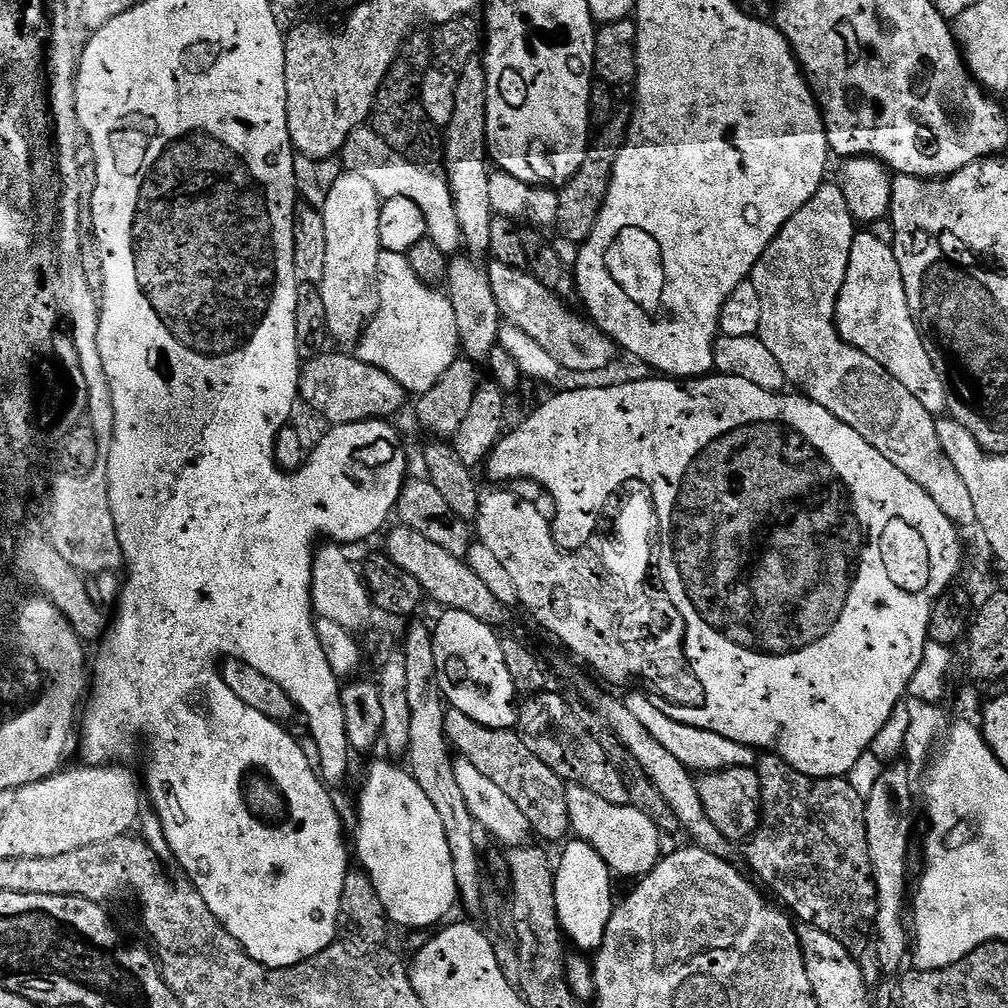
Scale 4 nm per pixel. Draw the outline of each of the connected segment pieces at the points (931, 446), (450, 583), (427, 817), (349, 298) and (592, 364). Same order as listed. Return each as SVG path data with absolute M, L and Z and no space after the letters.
M836 182L824 183L814 198L810 198L810 202L806 202L806 206L802 206L794 218L784 223L774 242L770 242L762 258L758 258L750 277L750 283L754 290L758 290L758 299L762 302L762 322L758 333L760 341L766 350L770 350L770 354L774 354L774 358L778 358L778 366L784 371L784 379L789 385L797 384L801 388L797 389L807 399L830 410L834 418L850 426L850 430L862 434L862 438L866 438L866 442L870 442L878 454L890 458L890 462L894 462L894 466L898 466L898 470L902 470L910 482L922 486L922 490L934 498L938 510L942 510L952 524L961 529L973 527L976 524L976 511L970 499L970 489L966 487L966 482L962 482L958 470L954 470L954 462L950 462L942 450L936 429L937 417L931 416L926 406L922 406L922 402L918 402L918 398L914 398L914 394L910 394L910 390L906 390L906 386L902 386L894 374L874 362L870 354L862 354L862 350L850 346L836 329L836 303L846 282L850 246L857 231L857 221L853 220L846 200L842 198L840 185Z
M396 526L388 536L386 555L394 562L398 562L398 566L402 566L406 574L415 578L418 586L422 586L425 597L429 601L437 600L441 604L439 606L441 609L462 610L462 614L474 614L474 618L493 626L501 626L500 624L507 622L509 609L494 596L493 591L485 583L479 580L478 574L470 570L468 563L454 554L446 554L446 550L422 538L422 534L414 534L414 530Z
M383 759L369 766L364 789L360 792L360 829L356 832L354 856L360 859L359 867L370 878L370 882L374 882L374 890L378 890L378 898L382 898L382 906L393 925L435 929L449 919L447 916L451 914L452 907L458 904L450 842L446 842L446 830L442 830L438 810L434 810L430 798L426 798L426 790L418 786L411 771L407 767L399 768L396 765L399 763L391 759Z
M341 171L322 205L326 226L326 270L318 286L327 335L340 344L355 345L378 304L374 299L374 266L380 263L378 218L381 199L355 172Z
M493 263L486 275L492 286L494 302L501 317L511 327L528 334L565 373L600 372L616 360L618 349L615 342L597 324L583 315L575 316L557 293L551 292L527 270Z

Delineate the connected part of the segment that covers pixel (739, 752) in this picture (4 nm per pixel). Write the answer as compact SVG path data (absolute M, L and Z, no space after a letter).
M632 692L626 696L628 709L640 719L642 726L650 730L693 773L701 773L703 770L720 772L724 768L755 768L758 763L757 749L747 748L745 744L730 742L730 738L714 736L710 730L698 730L694 726L686 726L682 722L674 722L667 711L659 708L648 696L640 692Z

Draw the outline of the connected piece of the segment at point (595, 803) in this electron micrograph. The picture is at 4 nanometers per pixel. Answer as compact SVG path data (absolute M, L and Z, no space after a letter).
M569 783L566 792L566 806L570 832L577 840L585 840L606 862L606 866L617 877L636 876L643 878L654 870L654 866L662 858L660 852L660 829L642 814L642 810L631 804L615 804L606 802L606 798L598 798L594 790L586 790L581 784Z

